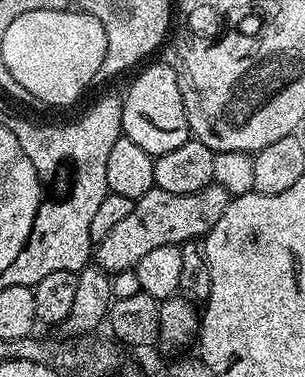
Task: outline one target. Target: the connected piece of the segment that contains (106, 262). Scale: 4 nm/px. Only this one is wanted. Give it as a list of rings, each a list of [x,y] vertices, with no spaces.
[[[215,182],[194,194],[170,194],[170,190],[154,186],[133,203],[130,215],[95,245],[95,267],[109,274],[130,270],[138,262],[142,262],[142,258],[149,250],[154,250],[154,246],[179,246],[199,241],[210,230],[214,230],[218,218],[226,214],[229,199],[229,192]]]

